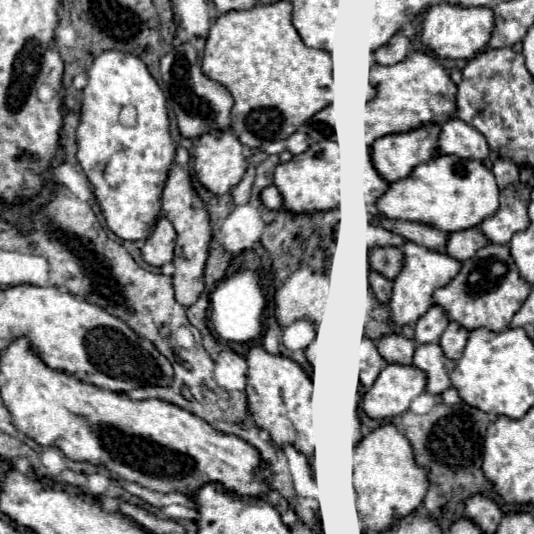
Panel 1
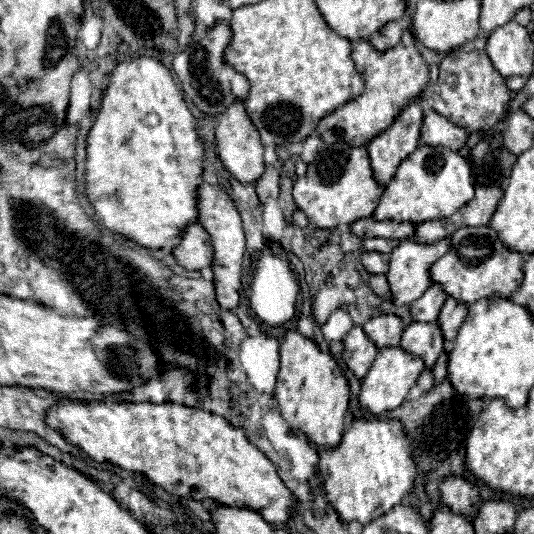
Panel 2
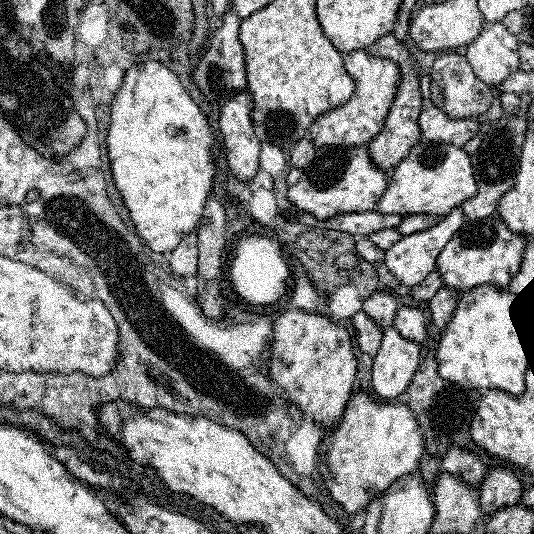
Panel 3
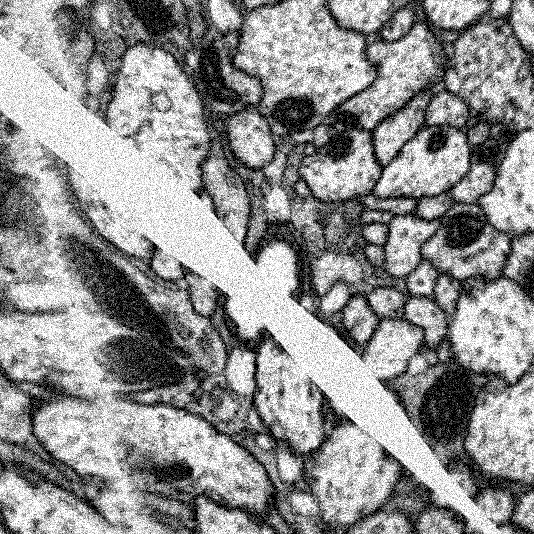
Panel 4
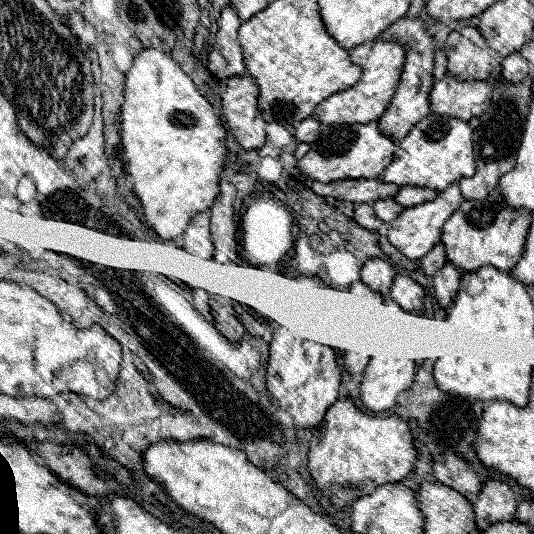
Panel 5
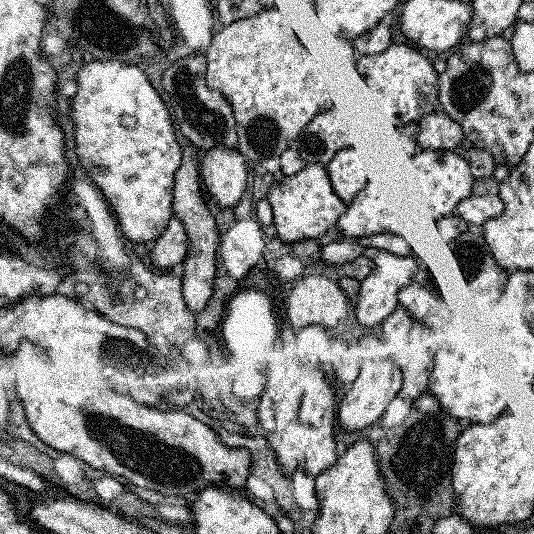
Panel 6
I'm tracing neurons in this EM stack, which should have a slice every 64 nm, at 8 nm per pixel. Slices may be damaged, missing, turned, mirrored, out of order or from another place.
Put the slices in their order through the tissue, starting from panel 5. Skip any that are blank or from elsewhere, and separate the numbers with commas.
5, 3, 2, 4, 1, 6

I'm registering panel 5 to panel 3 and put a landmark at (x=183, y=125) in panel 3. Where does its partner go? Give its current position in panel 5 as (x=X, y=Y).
(x=185, y=109)

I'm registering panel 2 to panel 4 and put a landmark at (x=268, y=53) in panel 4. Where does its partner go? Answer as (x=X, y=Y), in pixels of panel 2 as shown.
(x=254, y=50)

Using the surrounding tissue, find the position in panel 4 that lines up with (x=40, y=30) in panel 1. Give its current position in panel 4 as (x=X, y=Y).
(x=74, y=6)

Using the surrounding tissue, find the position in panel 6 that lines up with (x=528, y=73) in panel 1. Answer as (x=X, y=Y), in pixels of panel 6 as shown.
(x=513, y=61)

